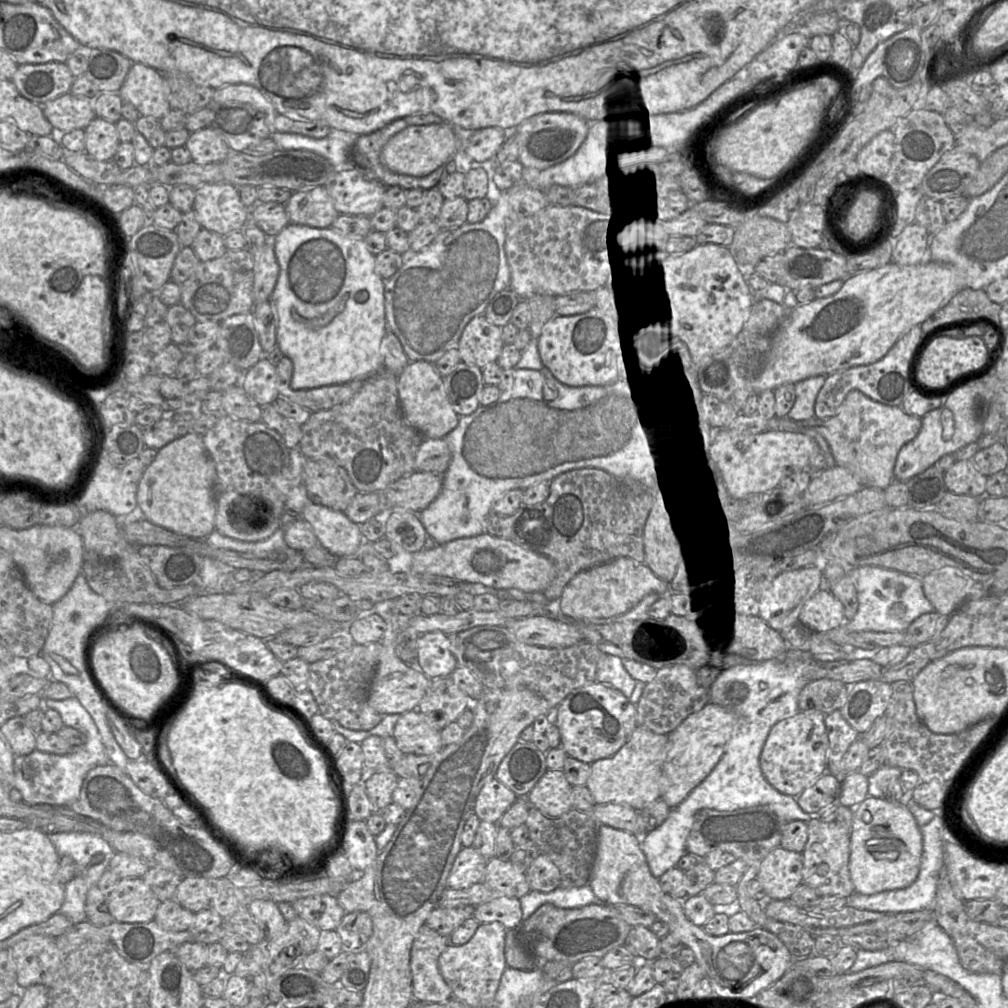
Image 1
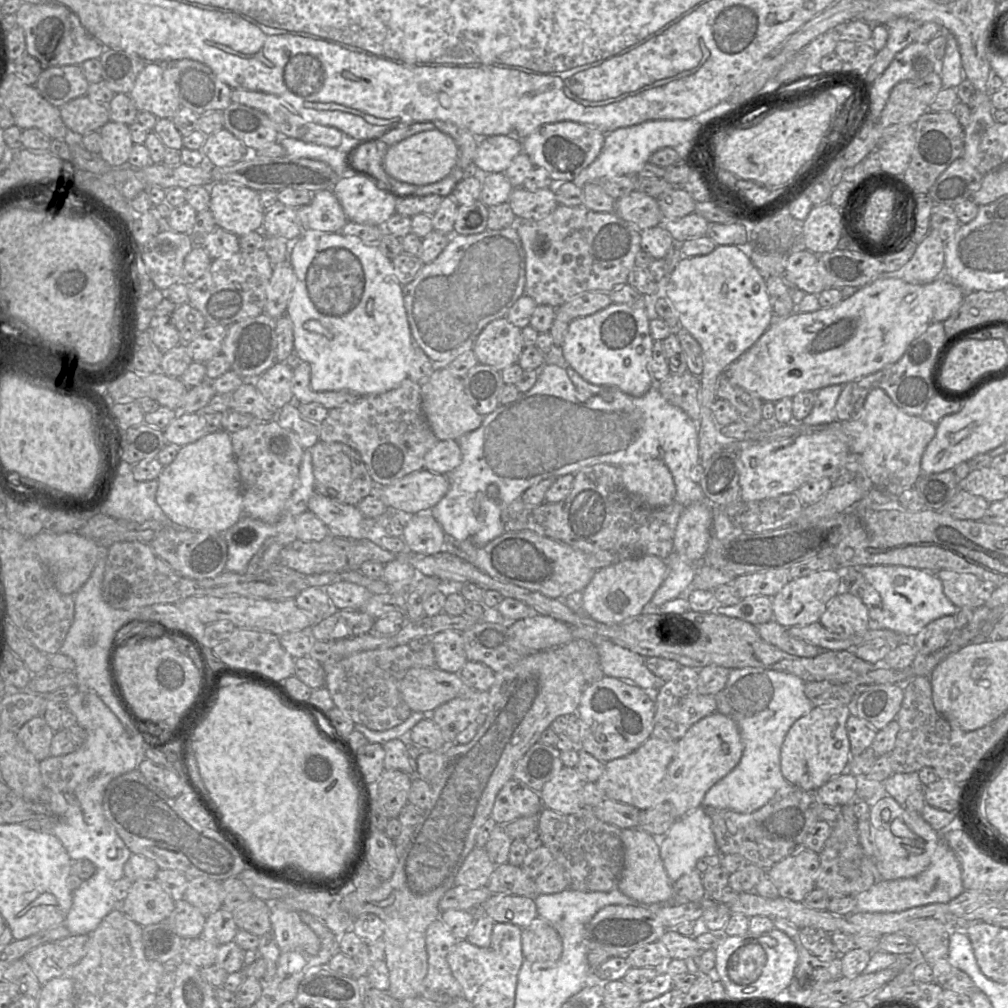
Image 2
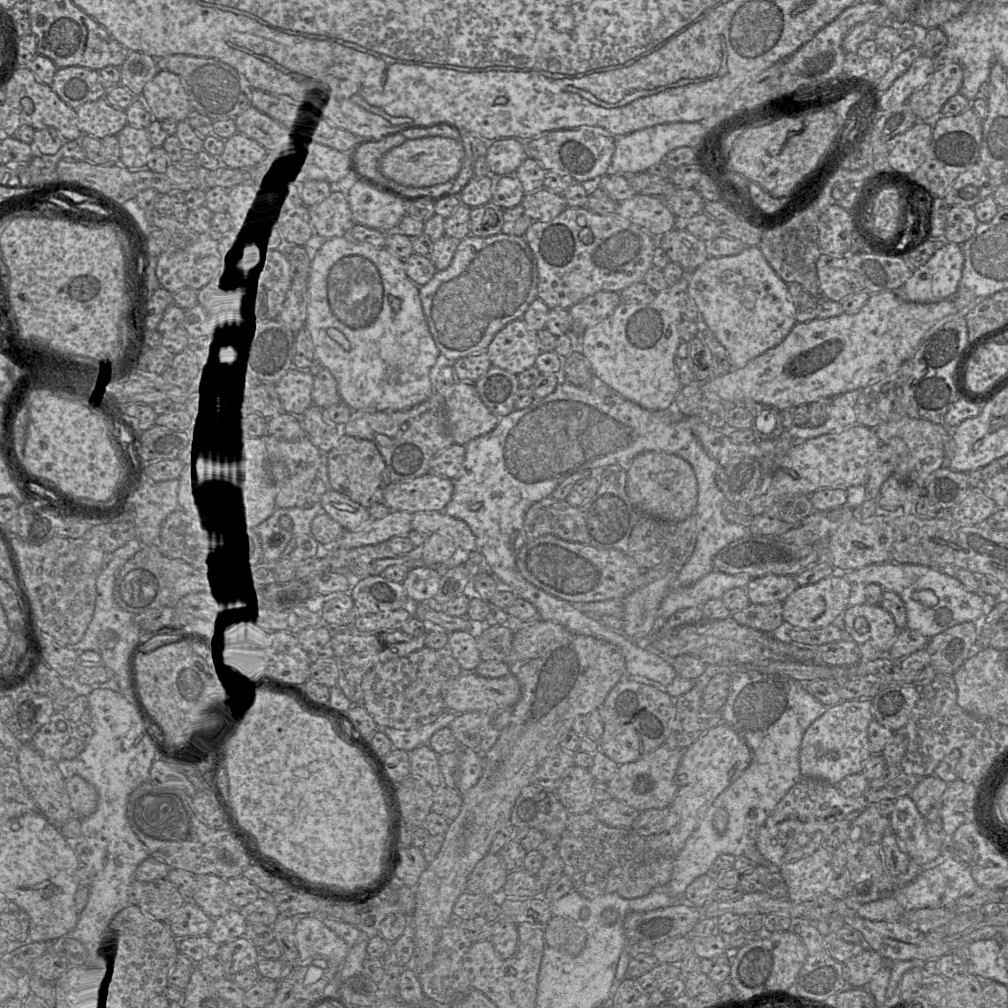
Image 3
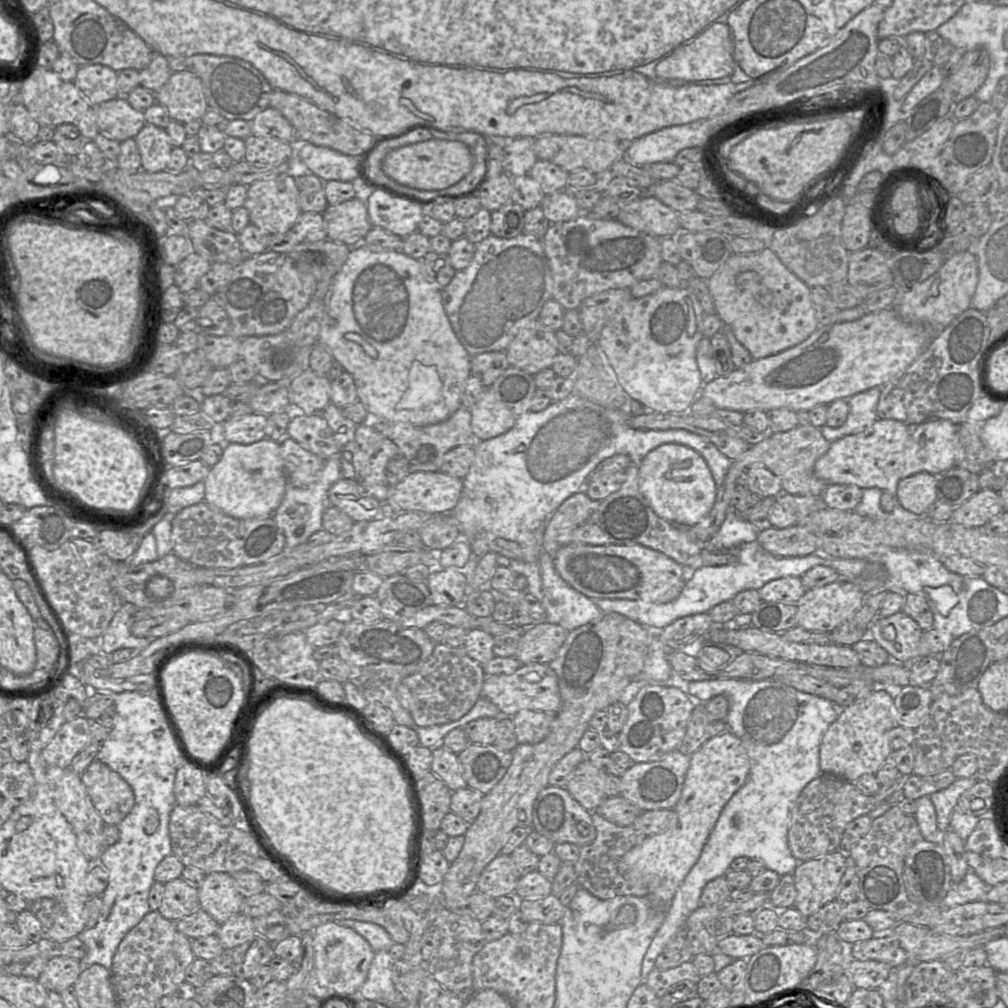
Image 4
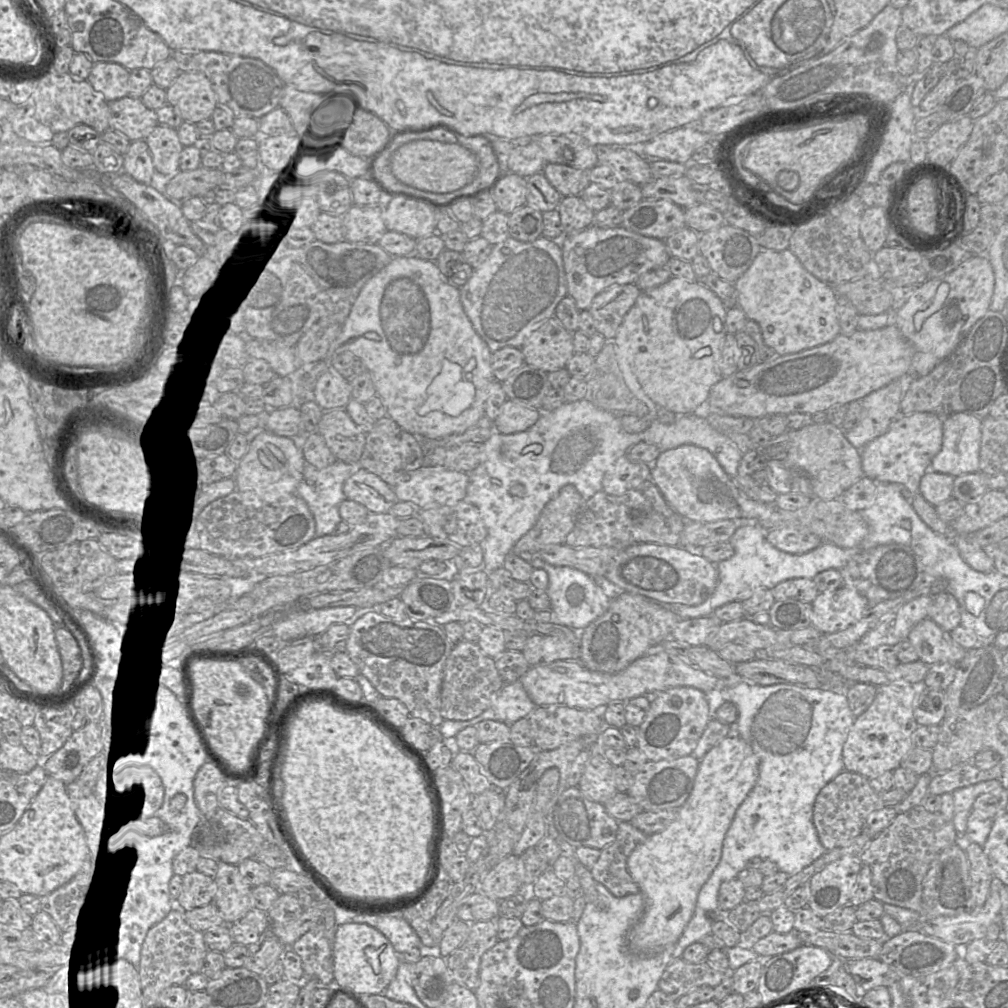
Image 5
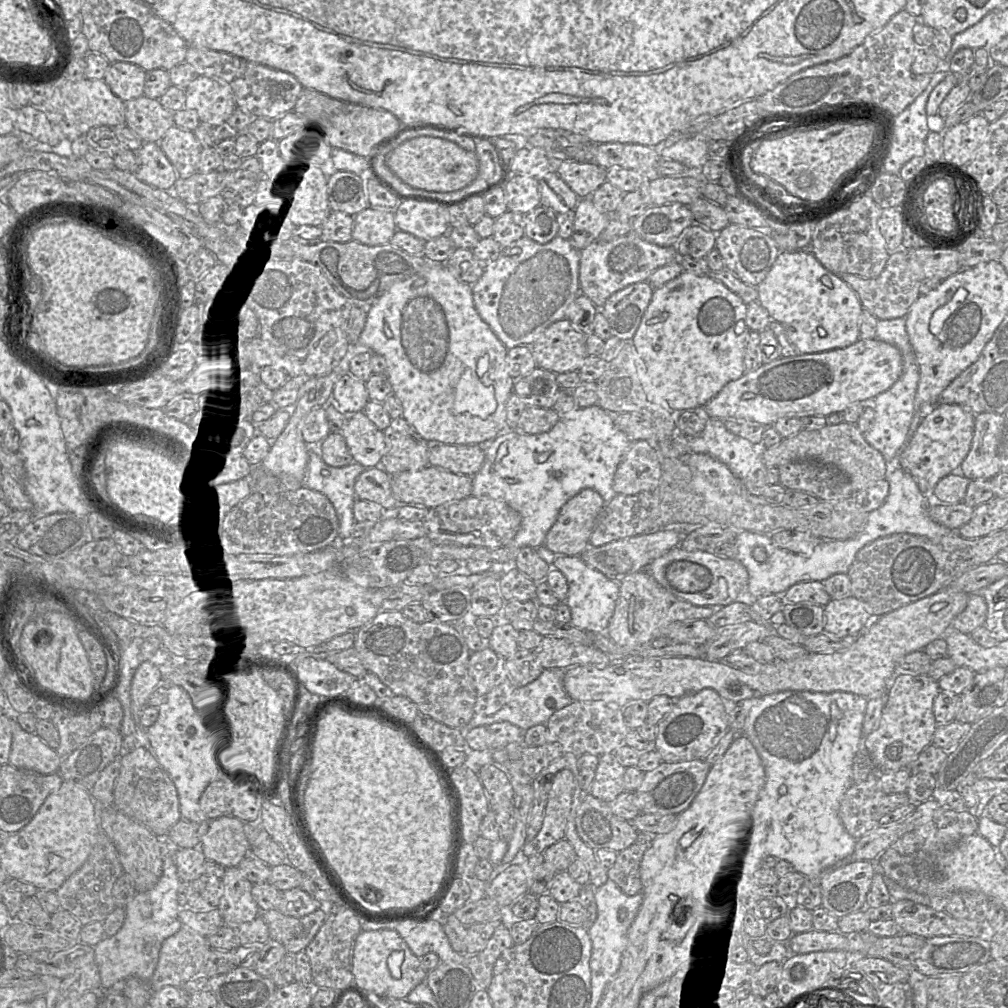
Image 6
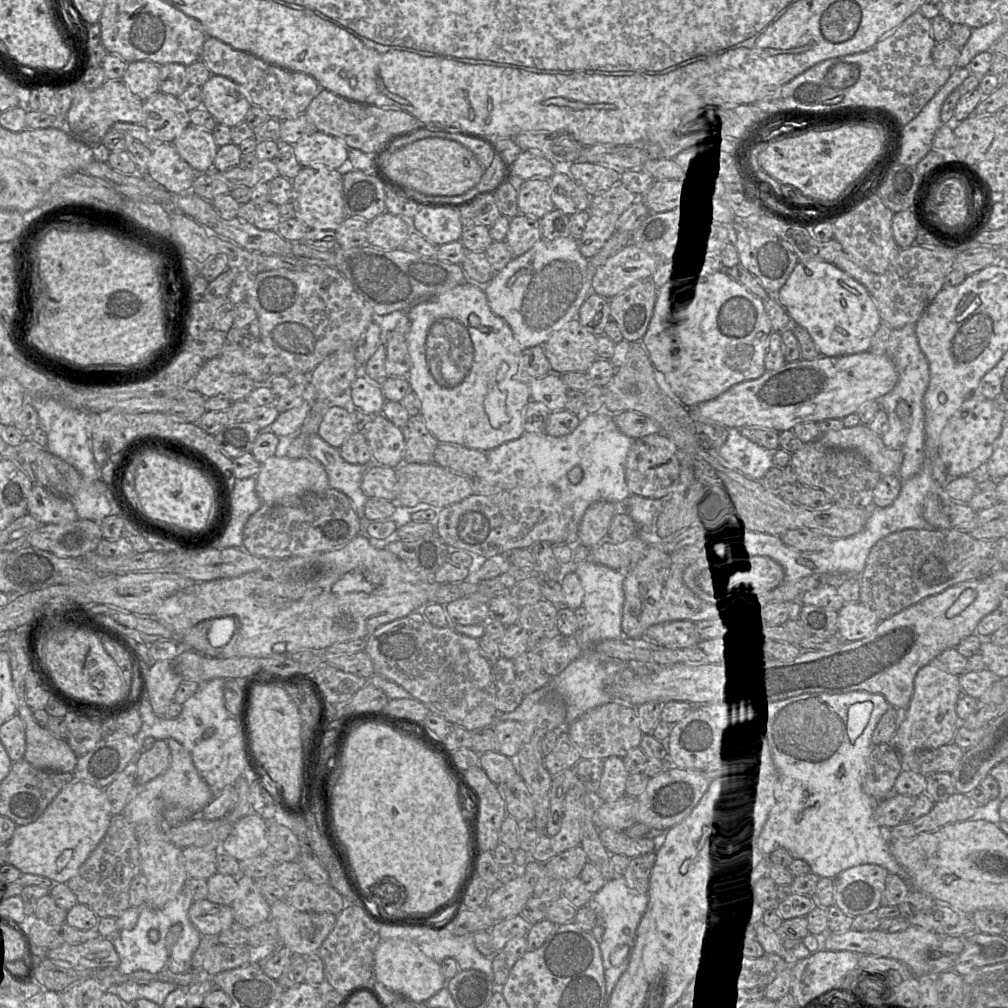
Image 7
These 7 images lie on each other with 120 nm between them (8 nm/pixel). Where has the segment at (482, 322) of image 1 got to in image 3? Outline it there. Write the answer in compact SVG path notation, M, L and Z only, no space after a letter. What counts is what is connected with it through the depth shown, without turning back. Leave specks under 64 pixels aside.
M522 319L514 320L501 329L486 350L494 367L515 374L534 367L541 352L537 331Z

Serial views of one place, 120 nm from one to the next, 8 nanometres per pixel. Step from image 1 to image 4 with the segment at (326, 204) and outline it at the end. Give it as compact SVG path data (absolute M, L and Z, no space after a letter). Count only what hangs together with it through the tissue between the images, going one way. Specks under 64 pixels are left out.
M357 197L328 205L322 214L327 238L350 247L363 243L372 228L366 203Z

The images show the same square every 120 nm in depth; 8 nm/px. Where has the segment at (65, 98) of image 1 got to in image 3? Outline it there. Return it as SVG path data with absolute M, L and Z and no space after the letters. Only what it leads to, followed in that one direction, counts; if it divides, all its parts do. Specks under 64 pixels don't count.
M105 98L81 105L76 113L83 135L98 139L116 136L128 125L125 110L113 107Z

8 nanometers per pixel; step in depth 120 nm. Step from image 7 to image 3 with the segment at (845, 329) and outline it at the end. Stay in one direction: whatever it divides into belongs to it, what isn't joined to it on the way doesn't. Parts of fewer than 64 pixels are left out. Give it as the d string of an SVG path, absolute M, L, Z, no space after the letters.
M747 246L733 256L709 257L688 274L688 293L700 312L701 325L708 329L728 352L733 368L780 344L797 323L788 285L774 272L757 246Z

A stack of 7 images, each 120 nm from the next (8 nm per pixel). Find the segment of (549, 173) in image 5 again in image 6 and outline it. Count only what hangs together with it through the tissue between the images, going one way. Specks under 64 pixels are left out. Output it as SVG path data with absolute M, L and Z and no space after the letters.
M588 162L556 163L555 171L580 199L590 198L606 180L607 169Z

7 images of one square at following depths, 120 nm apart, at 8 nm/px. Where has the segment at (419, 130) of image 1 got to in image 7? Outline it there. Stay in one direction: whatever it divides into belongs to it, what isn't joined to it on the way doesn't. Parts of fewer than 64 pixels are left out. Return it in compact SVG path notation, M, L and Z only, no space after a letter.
M438 137L408 143L391 153L383 164L386 173L398 182L425 195L456 196L476 186L483 175L479 158L463 144Z

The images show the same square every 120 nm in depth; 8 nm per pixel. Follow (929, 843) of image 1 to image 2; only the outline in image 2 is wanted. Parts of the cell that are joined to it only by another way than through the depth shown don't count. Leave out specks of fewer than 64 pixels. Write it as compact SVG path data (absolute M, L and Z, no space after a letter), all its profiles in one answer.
M944 840L939 841L939 844L934 852L931 863L929 867L921 874L912 877L897 879L891 881L880 880L874 884L870 889L860 893L855 897L855 908L854 912L857 913L896 913L909 910L916 907L939 904L939 903L949 903L951 900L957 898L965 891L962 883L962 873L960 864L953 853L953 851L948 847Z

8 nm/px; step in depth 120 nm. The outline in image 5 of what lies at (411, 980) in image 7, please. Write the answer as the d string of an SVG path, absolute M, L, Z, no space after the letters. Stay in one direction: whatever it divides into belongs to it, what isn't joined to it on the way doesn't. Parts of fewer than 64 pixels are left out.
M352 921L337 926L333 942L335 986L347 987L359 995L381 995L395 977L400 963L400 954L377 929Z

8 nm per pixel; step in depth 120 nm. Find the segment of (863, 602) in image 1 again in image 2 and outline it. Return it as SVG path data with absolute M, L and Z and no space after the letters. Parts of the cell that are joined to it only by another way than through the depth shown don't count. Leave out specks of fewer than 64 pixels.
M873 565L856 567L857 571L863 575L866 582L877 590L882 600L881 609L877 609L877 626L870 629L892 630L906 639L912 639L927 624L943 616L954 616L959 611L944 594L941 580L936 573L924 572L918 569L903 566Z

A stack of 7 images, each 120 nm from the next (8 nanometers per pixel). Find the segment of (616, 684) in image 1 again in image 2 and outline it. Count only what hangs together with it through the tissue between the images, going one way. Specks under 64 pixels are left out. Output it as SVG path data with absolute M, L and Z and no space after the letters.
M591 626L572 627L576 639L592 642L598 649L603 674L640 687L659 689L666 681L655 676L646 666L646 658L596 634Z

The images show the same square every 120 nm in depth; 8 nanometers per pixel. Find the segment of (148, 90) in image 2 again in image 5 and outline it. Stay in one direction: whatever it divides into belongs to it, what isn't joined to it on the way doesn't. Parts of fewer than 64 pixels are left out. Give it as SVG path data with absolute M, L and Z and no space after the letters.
M181 72L166 89L166 98L185 122L193 124L210 119L218 106L211 82L202 73Z

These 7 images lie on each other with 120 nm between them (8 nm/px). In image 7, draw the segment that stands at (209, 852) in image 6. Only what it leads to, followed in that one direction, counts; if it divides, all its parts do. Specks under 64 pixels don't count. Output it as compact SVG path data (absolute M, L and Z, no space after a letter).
M250 813L236 822L229 837L221 844L221 851L240 862L262 855L267 842L267 829L266 820L255 813Z

